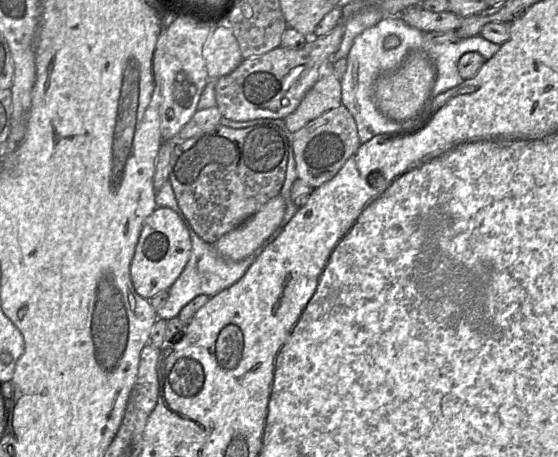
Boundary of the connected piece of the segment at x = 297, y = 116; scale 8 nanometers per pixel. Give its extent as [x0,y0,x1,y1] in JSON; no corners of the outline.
[283,62,341,133]

